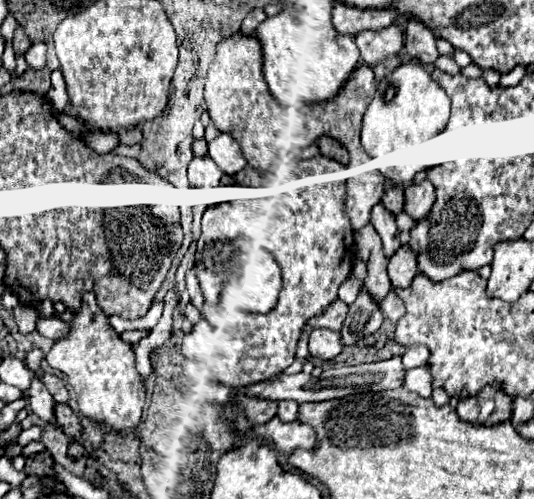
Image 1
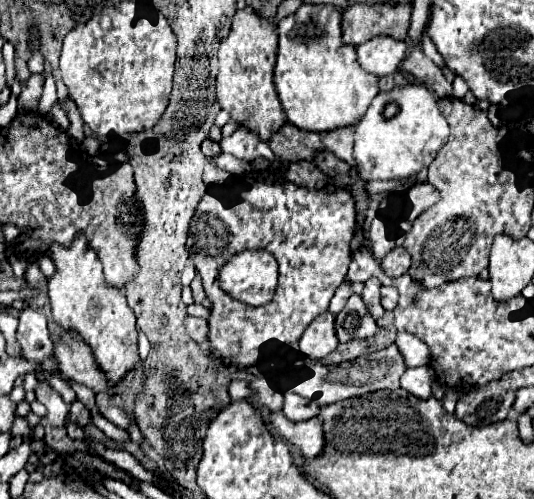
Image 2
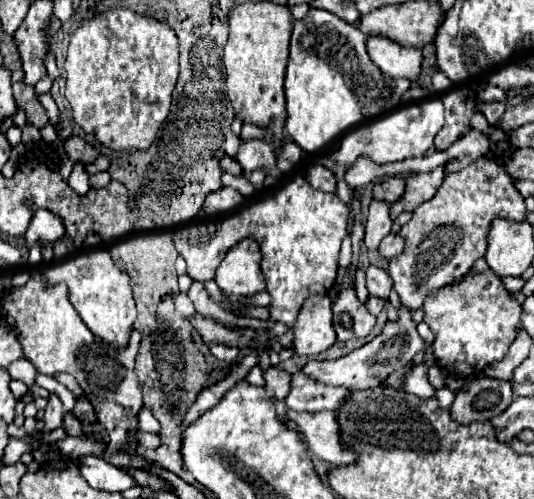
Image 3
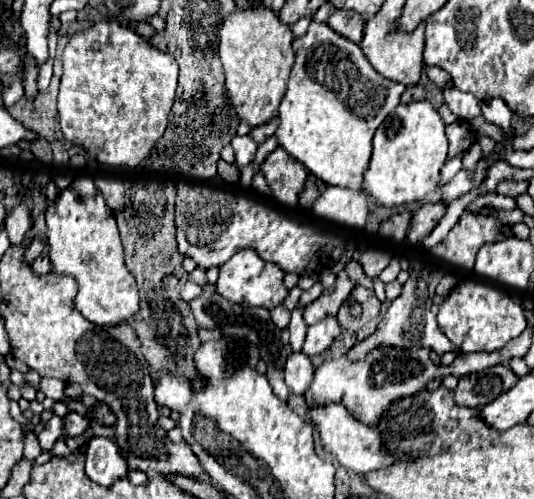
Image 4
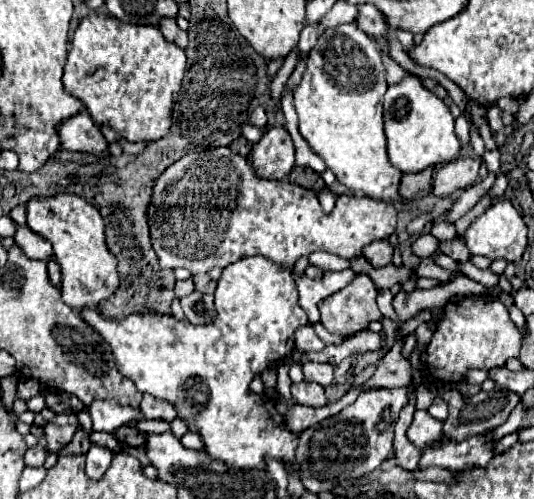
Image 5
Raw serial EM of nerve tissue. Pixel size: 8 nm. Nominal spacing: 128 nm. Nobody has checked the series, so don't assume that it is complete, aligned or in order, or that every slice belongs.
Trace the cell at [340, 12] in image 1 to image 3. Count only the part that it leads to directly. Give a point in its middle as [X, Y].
[412, 24]

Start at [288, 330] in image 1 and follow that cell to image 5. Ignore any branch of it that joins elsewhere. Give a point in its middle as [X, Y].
[210, 209]

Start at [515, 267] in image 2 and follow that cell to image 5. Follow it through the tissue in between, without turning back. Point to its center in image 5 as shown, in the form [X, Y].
[501, 234]

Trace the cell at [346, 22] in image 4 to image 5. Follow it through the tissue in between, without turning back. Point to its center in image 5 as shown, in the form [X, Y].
[371, 21]

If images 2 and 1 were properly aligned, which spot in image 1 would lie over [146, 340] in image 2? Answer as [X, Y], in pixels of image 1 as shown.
[146, 367]

